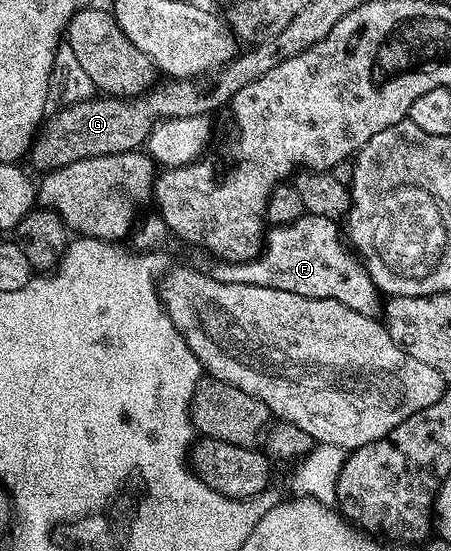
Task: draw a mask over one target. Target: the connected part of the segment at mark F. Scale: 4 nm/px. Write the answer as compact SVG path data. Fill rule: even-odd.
M308 214L300 216L290 224L270 227L261 253L253 260L232 264L214 259L212 263L211 274L221 284L267 286L271 290L287 290L307 298L337 300L343 306L371 317L376 317L383 308L382 293L373 284L364 260L343 239L342 229L336 220Z

